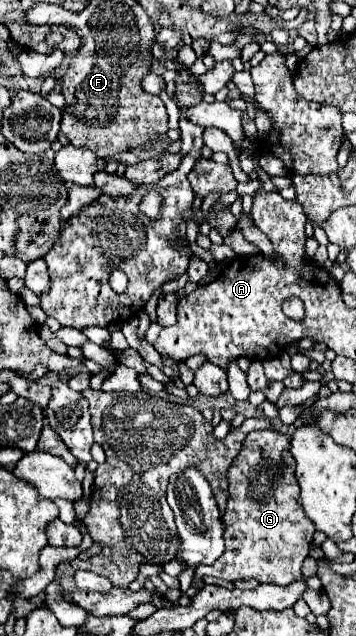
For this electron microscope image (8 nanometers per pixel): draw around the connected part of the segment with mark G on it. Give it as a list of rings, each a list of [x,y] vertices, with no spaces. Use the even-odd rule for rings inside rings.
[[[265,429],[251,431],[239,455],[229,467],[229,501],[223,515],[225,521],[225,553],[213,565],[198,565],[195,578],[217,577],[223,581],[257,579],[259,583],[289,585],[303,579],[301,563],[309,555],[313,543],[313,523],[299,505],[299,485],[295,479],[295,461],[289,453],[291,435]],[[263,477],[279,477],[271,481],[269,495],[263,497]]]

